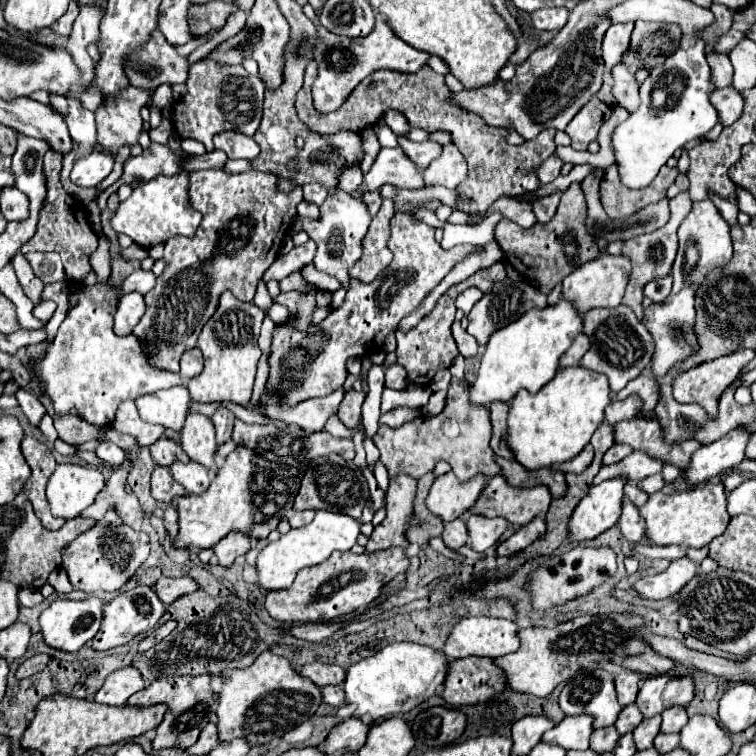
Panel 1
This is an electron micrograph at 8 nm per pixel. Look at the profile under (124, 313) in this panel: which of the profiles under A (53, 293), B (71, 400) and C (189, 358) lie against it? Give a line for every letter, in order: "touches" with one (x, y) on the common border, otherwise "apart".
A: apart
B: touches (117, 308)
C: apart

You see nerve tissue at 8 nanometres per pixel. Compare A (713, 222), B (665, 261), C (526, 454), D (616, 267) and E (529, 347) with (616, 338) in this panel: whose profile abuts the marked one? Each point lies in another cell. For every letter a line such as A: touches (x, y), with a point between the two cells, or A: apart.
A: touches (652, 340)
B: touches (631, 309)
C: touches (601, 373)
D: touches (602, 307)
E: touches (583, 323)

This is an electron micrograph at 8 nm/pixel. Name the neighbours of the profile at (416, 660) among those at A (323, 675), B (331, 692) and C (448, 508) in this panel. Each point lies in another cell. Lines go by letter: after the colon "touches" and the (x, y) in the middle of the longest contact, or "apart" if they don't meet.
A: touches (345, 676)
B: touches (344, 693)
C: apart

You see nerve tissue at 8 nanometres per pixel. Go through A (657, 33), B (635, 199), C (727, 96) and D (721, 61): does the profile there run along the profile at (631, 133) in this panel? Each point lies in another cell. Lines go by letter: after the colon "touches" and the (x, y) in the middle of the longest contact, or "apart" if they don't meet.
A: touches (664, 59)
B: touches (640, 187)
C: touches (714, 105)
D: touches (711, 72)

